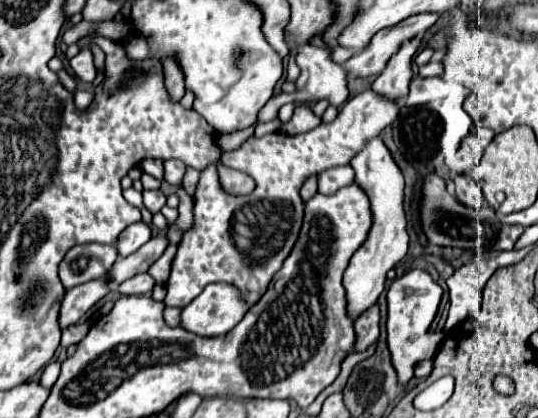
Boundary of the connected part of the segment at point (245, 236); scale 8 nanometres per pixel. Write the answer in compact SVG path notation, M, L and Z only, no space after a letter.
M368 89L360 95L356 95L354 99L346 101L340 107L340 111L332 123L322 123L316 129L306 131L306 133L298 133L298 135L286 135L286 133L274 131L274 133L268 133L260 139L250 137L240 149L224 153L220 159L222 165L228 165L232 169L256 171L256 191L250 195L244 195L244 197L226 195L220 189L216 165L206 167L200 173L200 181L198 181L196 191L194 191L194 209L192 209L194 225L184 233L184 237L178 245L178 253L172 261L172 273L170 273L170 279L166 283L168 295L166 295L164 303L168 307L182 309L194 297L198 297L206 285L218 281L218 283L232 283L232 285L240 287L244 291L248 305L254 305L264 295L270 279L282 267L286 253L290 253L292 245L298 239L298 231L302 225L302 209L304 209L304 203L300 201L302 183L308 177L320 175L322 171L326 171L330 167L348 165L352 161L352 157L358 155L370 139L378 137L378 133L396 119L396 115L398 115L398 103L382 99L372 89Z

